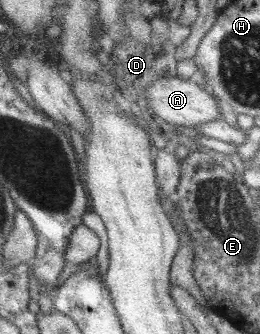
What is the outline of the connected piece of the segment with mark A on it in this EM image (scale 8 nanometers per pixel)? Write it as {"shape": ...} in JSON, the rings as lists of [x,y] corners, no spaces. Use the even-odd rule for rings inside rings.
{"shape":[[[177,77],[155,79],[145,87],[145,98],[148,99],[148,106],[160,118],[169,125],[187,126],[194,128],[198,124],[205,124],[222,118],[220,105],[211,94],[201,90],[197,83],[182,80]]]}

